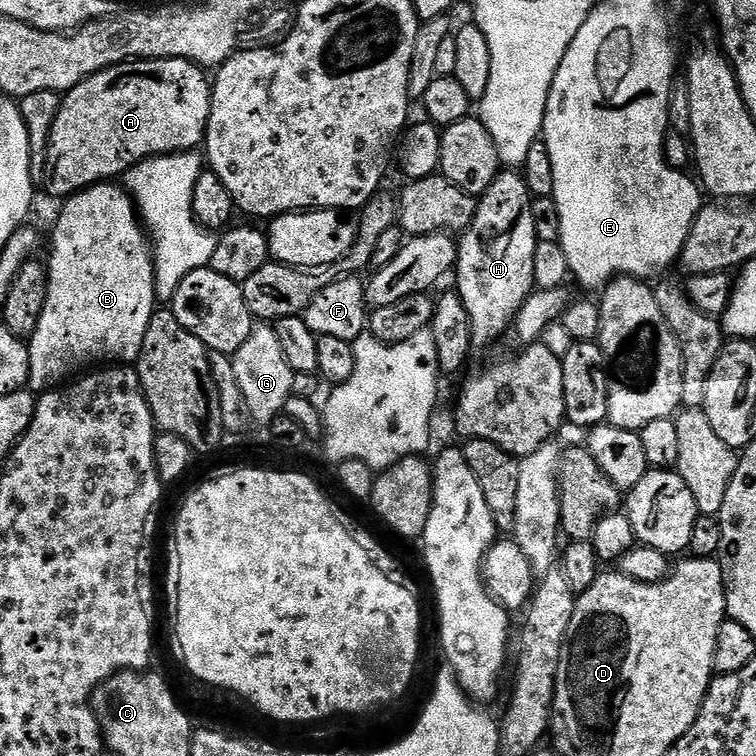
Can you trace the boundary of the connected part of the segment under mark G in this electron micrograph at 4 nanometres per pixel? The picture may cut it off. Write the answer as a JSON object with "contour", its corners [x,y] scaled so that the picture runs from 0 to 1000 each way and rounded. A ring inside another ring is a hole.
{"contour":[[[335,433],[331,447],[320,452],[317,462],[307,471],[307,478],[310,495],[315,500],[315,516],[320,516],[324,545],[345,563],[358,561],[364,550],[374,546],[389,511],[389,493],[384,479],[378,479],[378,468],[373,468],[364,433]]]}

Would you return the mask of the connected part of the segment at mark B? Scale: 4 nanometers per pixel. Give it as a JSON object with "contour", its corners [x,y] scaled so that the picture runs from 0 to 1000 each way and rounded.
{"contour":[[[134,241],[89,261],[83,270],[85,276],[69,302],[69,335],[61,339],[61,405],[56,410],[56,421],[50,421],[45,442],[36,451],[40,468],[36,512],[49,521],[70,517],[91,500],[123,484],[184,476],[193,431],[198,431],[198,421],[209,407],[206,345],[198,313],[168,253],[157,242]]]}

